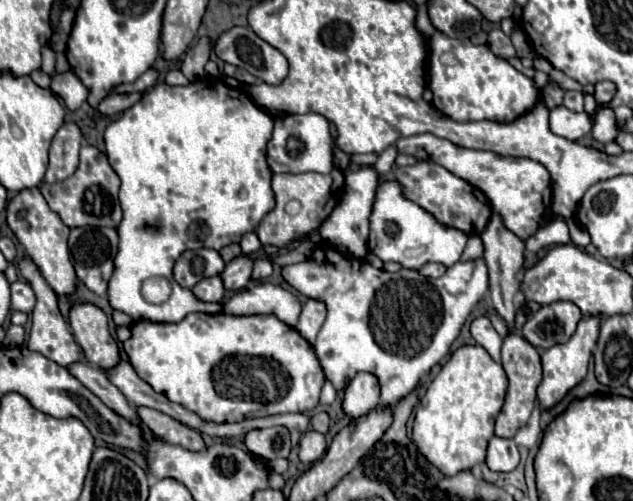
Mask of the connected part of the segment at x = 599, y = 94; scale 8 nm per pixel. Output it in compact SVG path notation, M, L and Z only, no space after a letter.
M596 82L594 88L596 88L594 90L594 98L596 98L598 104L600 102L610 102L612 96L614 96L614 92L616 92L616 86L612 82Z

